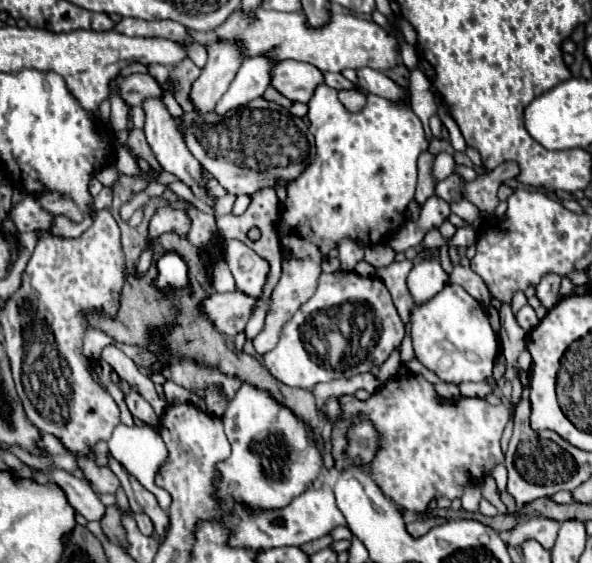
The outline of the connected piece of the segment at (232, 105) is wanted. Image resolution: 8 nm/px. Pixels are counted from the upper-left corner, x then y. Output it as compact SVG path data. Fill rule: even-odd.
M250 57L242 63L238 69L234 81L230 83L228 91L224 93L222 101L222 113L228 113L230 109L238 109L242 105L248 105L250 101L262 97L266 87L270 85L270 69L272 61L266 57Z

